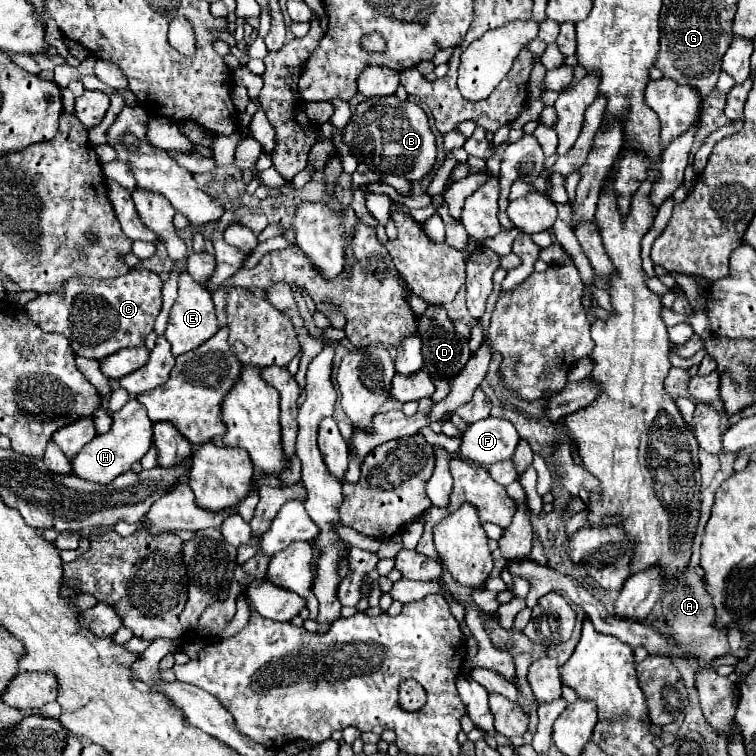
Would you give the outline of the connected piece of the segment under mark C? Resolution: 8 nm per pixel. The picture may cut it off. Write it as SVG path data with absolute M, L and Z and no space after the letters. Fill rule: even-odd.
M132 269L114 279L74 277L62 289L38 295L24 309L42 331L66 335L76 355L100 361L120 349L144 345L162 307L160 287L160 277L146 269Z

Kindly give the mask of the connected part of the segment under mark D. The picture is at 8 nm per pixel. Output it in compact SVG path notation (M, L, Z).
M428 307L418 323L422 335L424 369L438 379L454 379L470 359L468 339L462 339L450 323L446 309Z

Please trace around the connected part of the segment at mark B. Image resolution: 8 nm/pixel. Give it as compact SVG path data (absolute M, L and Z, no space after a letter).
M396 95L362 101L344 129L344 139L354 149L356 159L360 163L368 163L372 171L382 175L398 173L408 181L422 181L428 177L438 157L436 137L422 107L412 101L398 101Z

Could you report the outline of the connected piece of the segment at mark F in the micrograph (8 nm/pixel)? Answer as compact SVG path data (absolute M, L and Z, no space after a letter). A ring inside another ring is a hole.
M486 417L470 425L462 437L460 451L476 463L492 465L504 459L512 459L520 437L508 419Z

